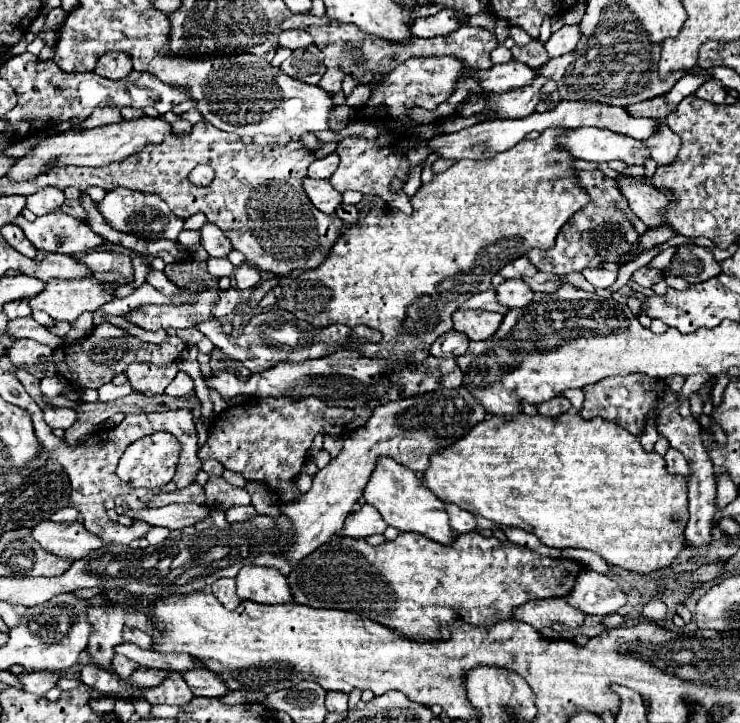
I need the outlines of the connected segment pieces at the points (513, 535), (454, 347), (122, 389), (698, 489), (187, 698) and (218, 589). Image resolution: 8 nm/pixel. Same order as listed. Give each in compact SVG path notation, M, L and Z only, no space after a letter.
M504 526L502 532L506 534L506 538L512 542L512 544L518 544L518 546L526 546L530 550L539 553L542 556L548 556L550 558L563 558L559 549L548 547L540 542L534 534L522 530L522 528L514 528L514 526Z
M450 330L446 334L442 334L430 348L430 354L436 356L436 358L456 358L460 354L466 352L468 348L468 338L462 336L460 332L456 330Z
M125 383L120 386L114 386L114 384L104 384L98 388L98 400L100 402L110 402L110 400L116 400L116 398L122 398L126 394L137 393L136 390L130 388L130 384Z
M634 374L634 376L610 376L604 378L596 384L584 386L584 408L580 410L582 418L594 418L600 416L606 422L614 422L622 428L626 428L628 432L632 432L634 436L640 436L642 428L644 428L644 418L648 414L648 410L658 408L658 432L670 442L672 448L680 450L684 454L684 458L688 460L690 466L690 476L688 476L688 510L690 510L690 520L686 526L686 550L694 552L694 560L702 560L712 544L712 516L716 512L714 506L714 498L716 498L716 478L714 478L714 466L712 460L702 444L700 438L700 424L692 418L690 408L688 408L688 400L686 402L678 402L678 394L672 394L664 380L654 380L650 376L642 376L642 374Z
M170 672L168 678L154 688L142 688L142 696L154 706L156 704L186 706L194 698L190 686L182 680L182 674L178 674L178 672Z
M220 578L212 584L212 594L224 604L224 608L234 610L240 602L238 594L236 594L236 582L232 578Z

